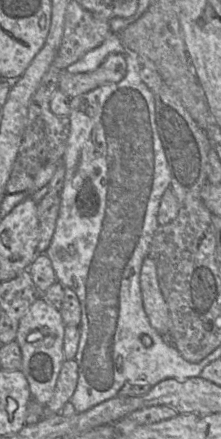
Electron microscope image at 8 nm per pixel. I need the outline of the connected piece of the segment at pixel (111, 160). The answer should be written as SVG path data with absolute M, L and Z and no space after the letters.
M116 33L109 35L100 46L87 52L64 71L71 74L93 72L109 54L124 52L127 71L121 81L105 84L70 100L70 132L62 158L66 168L65 180L60 193L56 227L45 252L52 262L57 281L76 293L81 306L80 340L74 358L79 377L69 401L77 413L118 396L124 384L134 382L129 373L130 356L141 357L144 350L142 335L150 338L160 335L150 324L144 310L140 288L142 264L159 227L157 214L160 201L171 182L156 125L154 93L141 80L138 54L126 49Z

